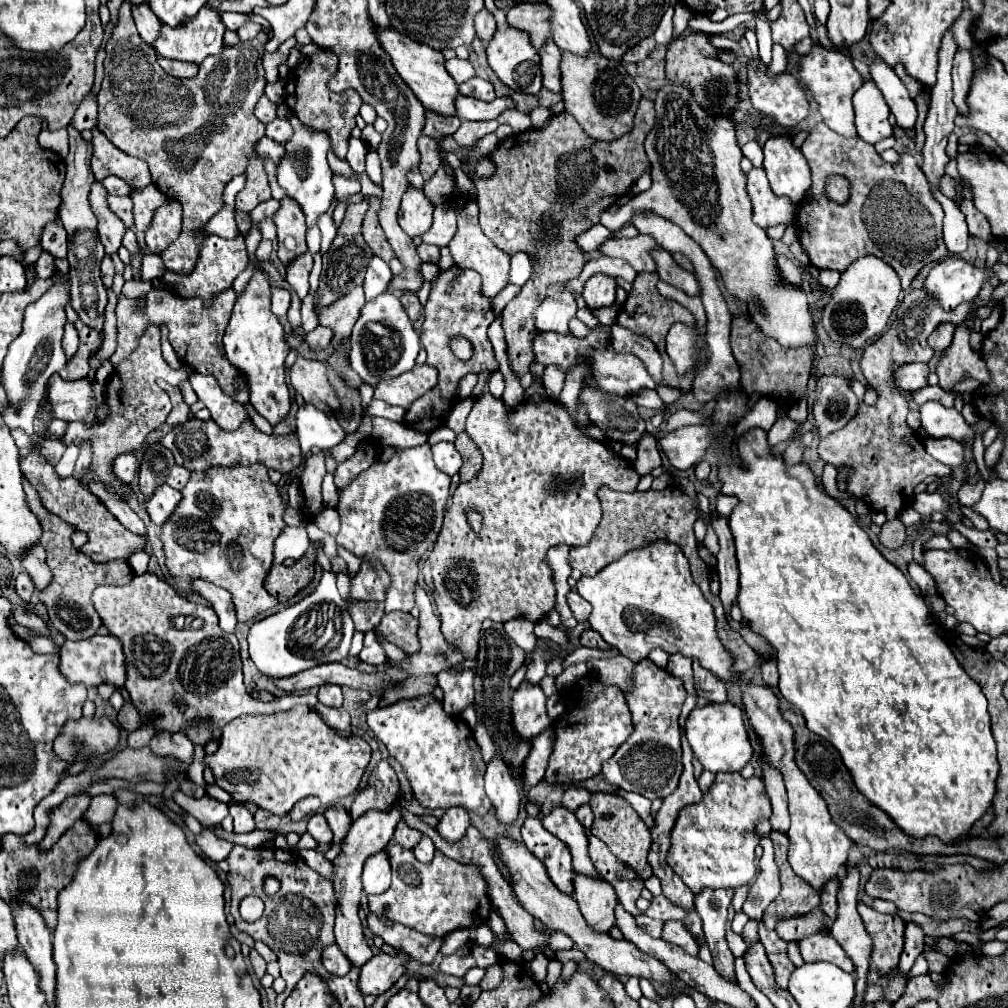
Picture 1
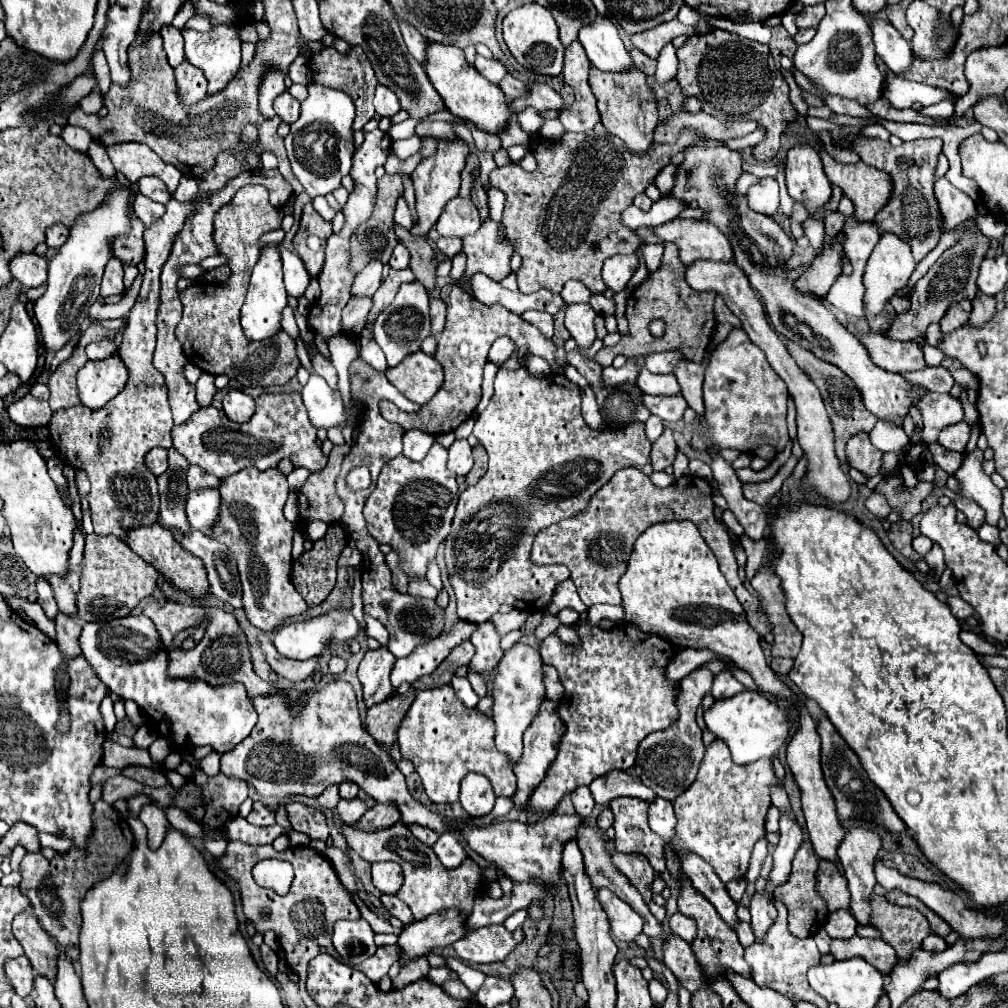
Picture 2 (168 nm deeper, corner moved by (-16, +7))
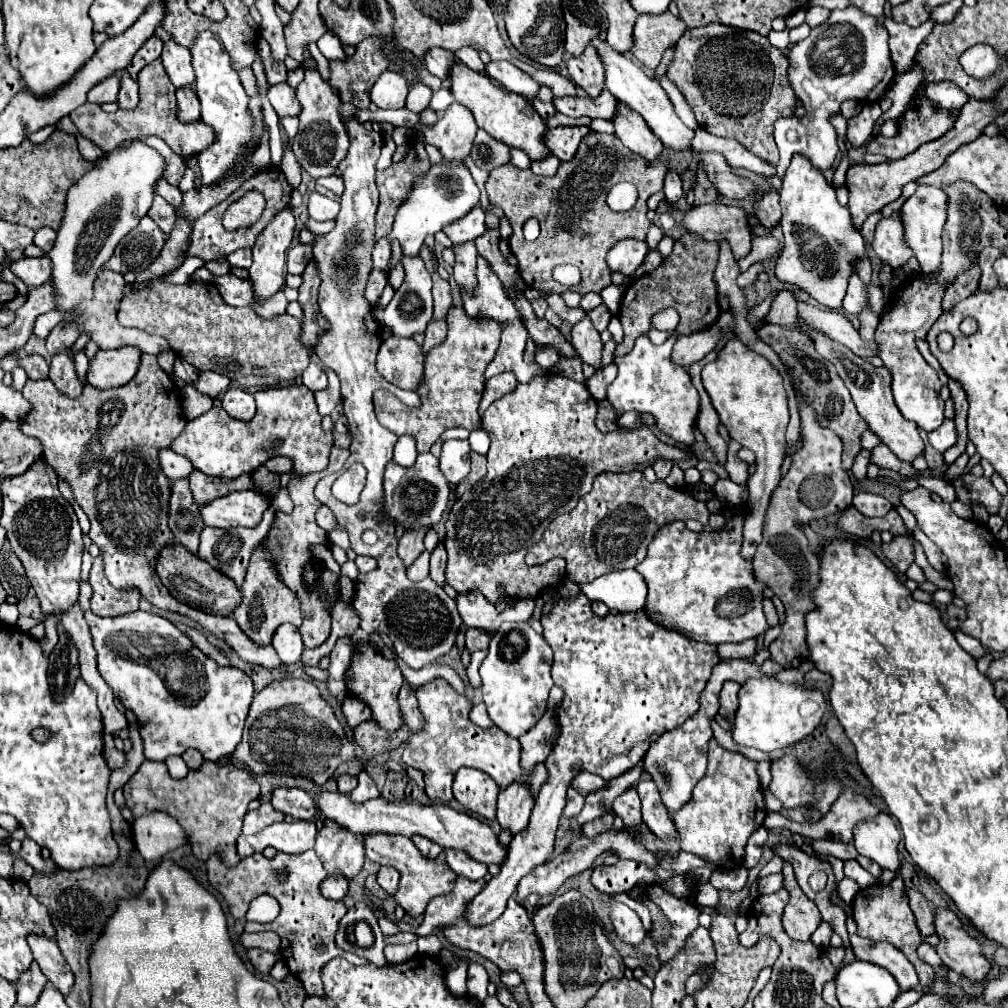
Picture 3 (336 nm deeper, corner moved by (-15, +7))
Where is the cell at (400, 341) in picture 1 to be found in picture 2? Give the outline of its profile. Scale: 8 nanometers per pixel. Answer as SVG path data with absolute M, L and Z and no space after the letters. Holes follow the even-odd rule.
M418 280L402 284L400 290L398 290L398 294L396 294L396 298L378 316L376 326L374 326L376 342L384 350L388 366L398 364L404 356L420 350L422 340L426 336L430 336L430 324L428 324L428 320L430 320L430 316L428 316L428 292L426 292L426 288Z

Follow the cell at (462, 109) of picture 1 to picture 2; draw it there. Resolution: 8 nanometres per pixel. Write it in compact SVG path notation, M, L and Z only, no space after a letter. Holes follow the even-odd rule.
M530 84L528 86L528 96L526 96L526 100L516 100L516 102L512 102L512 110L514 112L520 112L520 110L524 110L526 106L532 106L532 108L536 108L536 110L562 110L564 108L564 100L562 100L562 96L556 92L556 90L552 90L548 84Z

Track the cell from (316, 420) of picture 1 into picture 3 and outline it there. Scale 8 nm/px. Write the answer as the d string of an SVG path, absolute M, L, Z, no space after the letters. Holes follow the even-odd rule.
M311 362L307 372L303 372L303 384L311 390L311 392L319 392L327 388L327 376Z

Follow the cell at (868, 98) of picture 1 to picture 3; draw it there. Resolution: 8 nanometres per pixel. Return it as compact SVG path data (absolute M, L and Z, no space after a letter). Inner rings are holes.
M931 82L931 84L921 84L915 90L915 96L923 96L925 100L931 100L931 104L945 108L945 110L959 110L967 102L967 94L957 88L951 82Z

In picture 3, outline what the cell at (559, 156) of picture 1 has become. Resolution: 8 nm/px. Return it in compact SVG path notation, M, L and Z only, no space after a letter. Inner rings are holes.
M589 132L573 160L561 162L555 176L541 178L530 169L519 169L511 162L489 172L485 184L489 200L493 200L513 226L513 236L509 246L513 256L519 260L519 274L523 282L539 292L577 290L581 294L601 292L611 284L611 272L605 264L607 252L615 242L623 238L645 240L651 220L647 218L647 200L651 194L663 190L663 178L669 170L667 162L647 162L641 156L629 152L615 134ZM617 182L633 182L639 190L637 204L627 212L613 212L607 206L607 194ZM535 216L541 224L541 234L537 240L527 242L523 238L521 226L527 218ZM559 264L573 264L581 272L581 282L565 286L553 280L553 268Z

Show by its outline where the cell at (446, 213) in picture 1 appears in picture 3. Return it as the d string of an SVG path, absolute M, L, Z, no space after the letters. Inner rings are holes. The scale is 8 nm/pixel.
M475 206L471 212L467 212L467 216L455 220L455 224L447 224L447 228L443 228L443 232L449 236L449 240L453 244L463 244L463 242L475 240L477 236L481 236L485 232L485 214L479 206Z

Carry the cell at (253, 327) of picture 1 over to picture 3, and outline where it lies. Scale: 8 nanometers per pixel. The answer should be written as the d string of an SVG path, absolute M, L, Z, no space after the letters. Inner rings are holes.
M285 208L259 234L259 238L253 246L253 266L249 268L249 278L251 278L251 284L253 284L253 296L255 296L257 302L263 302L263 300L275 296L285 286L285 254L291 246L293 230L295 230L293 212L289 208Z

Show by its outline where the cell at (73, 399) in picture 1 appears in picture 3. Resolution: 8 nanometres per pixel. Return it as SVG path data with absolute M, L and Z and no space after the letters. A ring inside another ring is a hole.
M127 346L117 350L97 350L89 360L85 382L97 390L109 390L125 386L137 372L141 350Z

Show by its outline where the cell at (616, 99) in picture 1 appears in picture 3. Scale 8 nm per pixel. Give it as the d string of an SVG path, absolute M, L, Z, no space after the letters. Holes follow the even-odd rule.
M619 102L619 112L615 114L613 120L615 126L615 136L635 154L639 154L645 160L657 160L661 154L663 144L659 144L659 138L647 128L647 122L627 108L627 104Z

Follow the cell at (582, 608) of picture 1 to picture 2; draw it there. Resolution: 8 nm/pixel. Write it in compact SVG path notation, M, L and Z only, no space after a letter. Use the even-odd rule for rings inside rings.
M624 468L618 470L590 500L588 508L572 518L560 520L544 530L540 530L534 538L530 560L534 564L564 564L570 570L570 578L578 588L582 602L590 608L594 604L620 604L620 590L618 580L624 576L630 552L634 548L636 538L652 524L664 520L690 520L700 530L702 538L714 550L720 570L724 572L728 584L734 588L738 600L742 602L748 622L758 634L768 634L772 630L768 618L764 616L762 606L756 596L752 596L742 580L738 578L738 564L734 554L730 552L728 532L714 516L714 502L712 502L712 486L704 478L678 478L668 488L656 488L650 478L636 470Z

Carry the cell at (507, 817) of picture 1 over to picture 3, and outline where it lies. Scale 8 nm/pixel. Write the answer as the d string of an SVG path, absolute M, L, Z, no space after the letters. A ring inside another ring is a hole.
M505 622L501 624L495 638L491 640L489 654L479 668L479 674L483 678L481 692L483 692L483 702L487 704L489 718L507 736L517 738L525 734L537 724L537 720L547 710L547 696L549 696L549 690L553 688L551 662L553 662L553 650L547 646L545 638L529 626L529 622ZM511 630L517 630L523 634L525 650L519 658L507 660L503 654L503 648L507 646L507 634Z

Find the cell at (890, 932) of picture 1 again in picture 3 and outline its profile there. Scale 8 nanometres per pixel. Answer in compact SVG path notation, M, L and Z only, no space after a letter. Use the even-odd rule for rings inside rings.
M899 876L891 882L891 886L875 884L875 886L869 886L865 890L861 890L853 900L853 918L857 922L857 934L859 936L869 938L873 942L877 942L877 940L889 942L895 948L899 948L909 958L909 962L915 966L921 986L927 988L933 982L935 972L929 964L921 962L919 956L917 956L917 946L921 944L923 936L921 936L921 932L915 924L915 916L913 916L913 912L907 904L907 896L903 892L905 892L905 886L903 886L903 880Z

